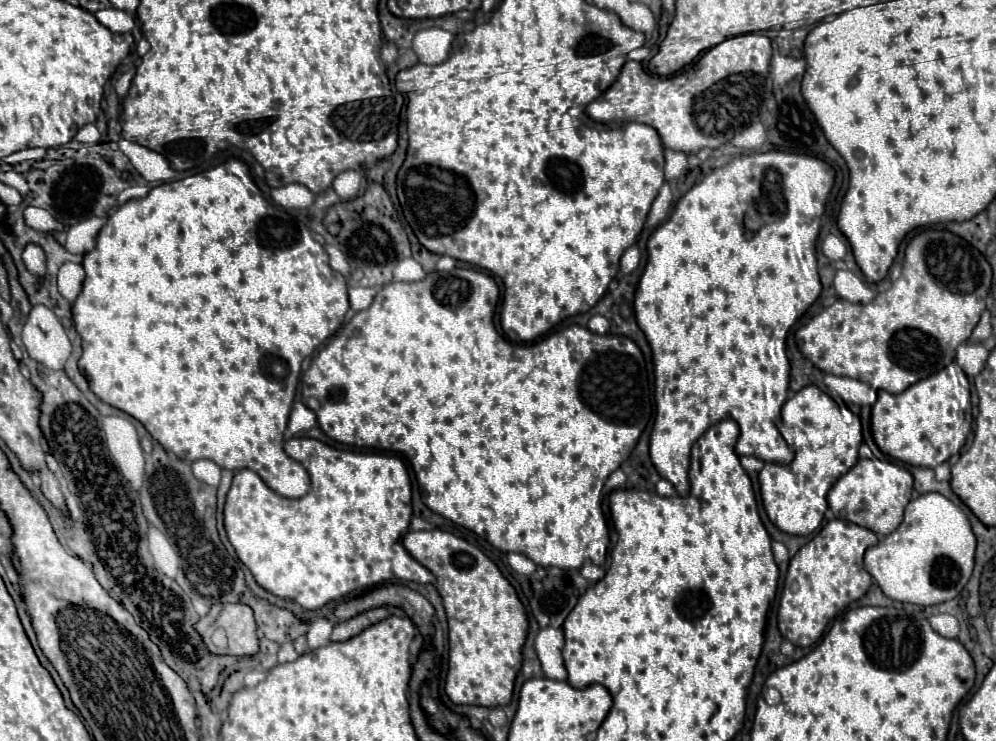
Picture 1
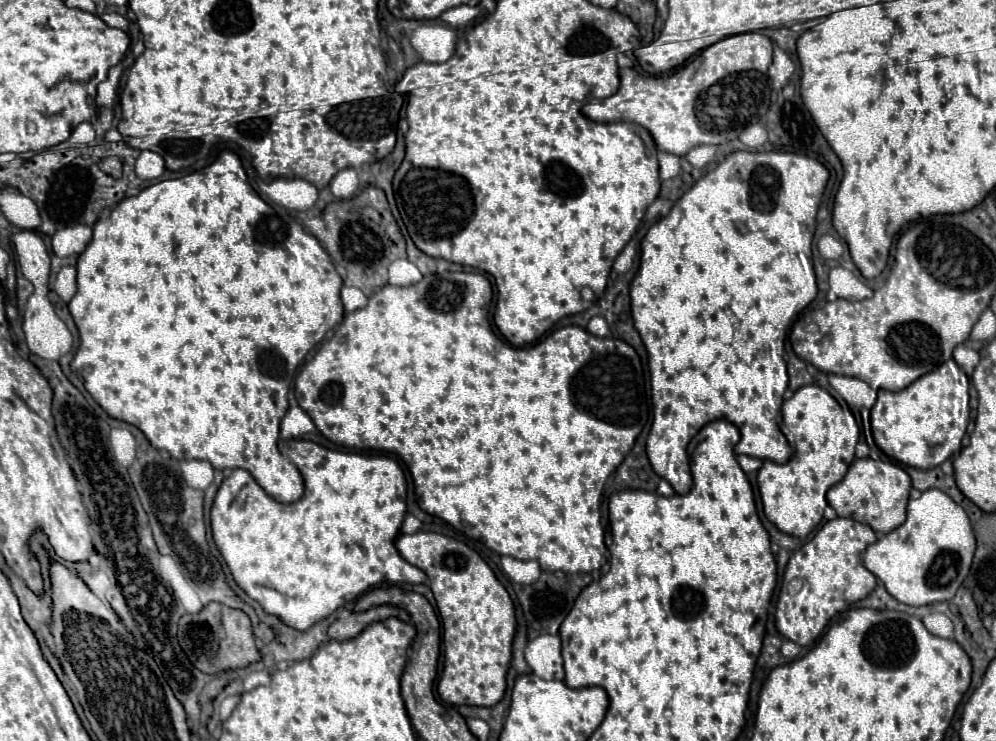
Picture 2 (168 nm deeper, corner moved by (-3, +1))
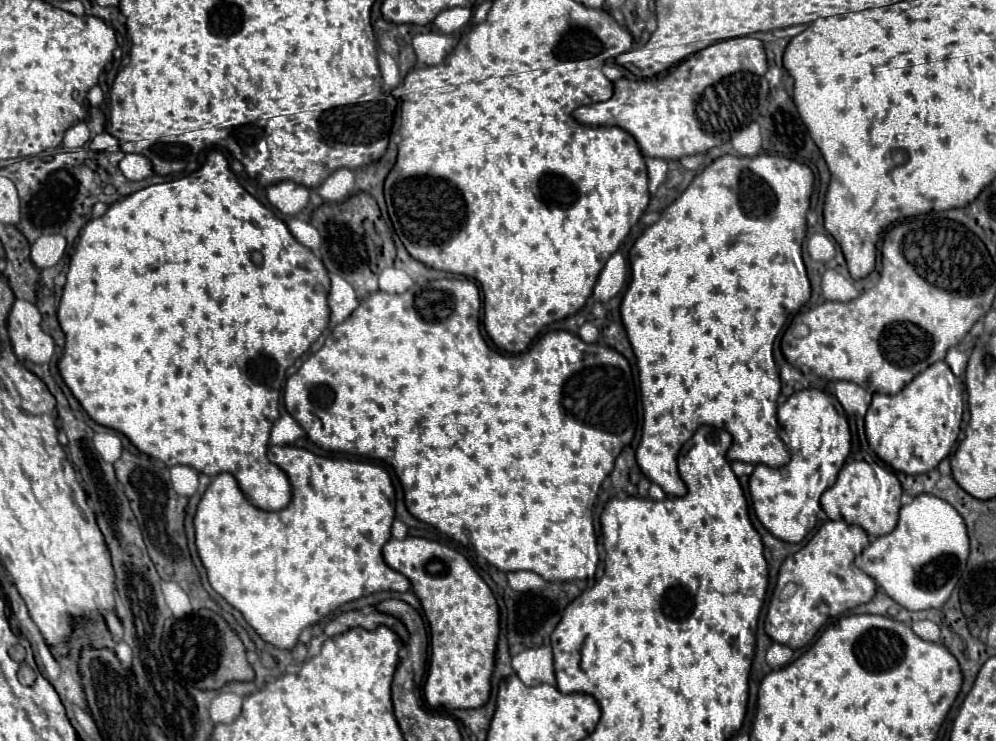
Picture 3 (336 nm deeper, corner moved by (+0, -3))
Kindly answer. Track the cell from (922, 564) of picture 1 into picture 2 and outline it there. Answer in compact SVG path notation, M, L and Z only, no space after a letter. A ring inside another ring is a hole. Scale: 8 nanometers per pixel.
M931 488L907 504L907 520L867 546L863 564L903 604L925 606L951 600L965 580L975 552L969 516L945 492Z

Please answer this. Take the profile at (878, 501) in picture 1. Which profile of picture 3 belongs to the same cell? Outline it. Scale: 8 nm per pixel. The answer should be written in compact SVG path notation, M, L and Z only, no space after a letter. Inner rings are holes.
M852 460L840 470L836 484L822 494L820 504L830 520L844 520L848 524L856 524L864 528L870 536L884 536L896 528L898 512L902 506L900 496L902 484L894 471L864 460Z

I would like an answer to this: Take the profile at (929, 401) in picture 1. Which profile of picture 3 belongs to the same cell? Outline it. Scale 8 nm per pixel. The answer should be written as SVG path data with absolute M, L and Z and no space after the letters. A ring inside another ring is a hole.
M936 362L906 384L898 394L874 394L865 415L868 444L884 464L906 474L934 470L952 450L962 424L962 384L946 362Z

